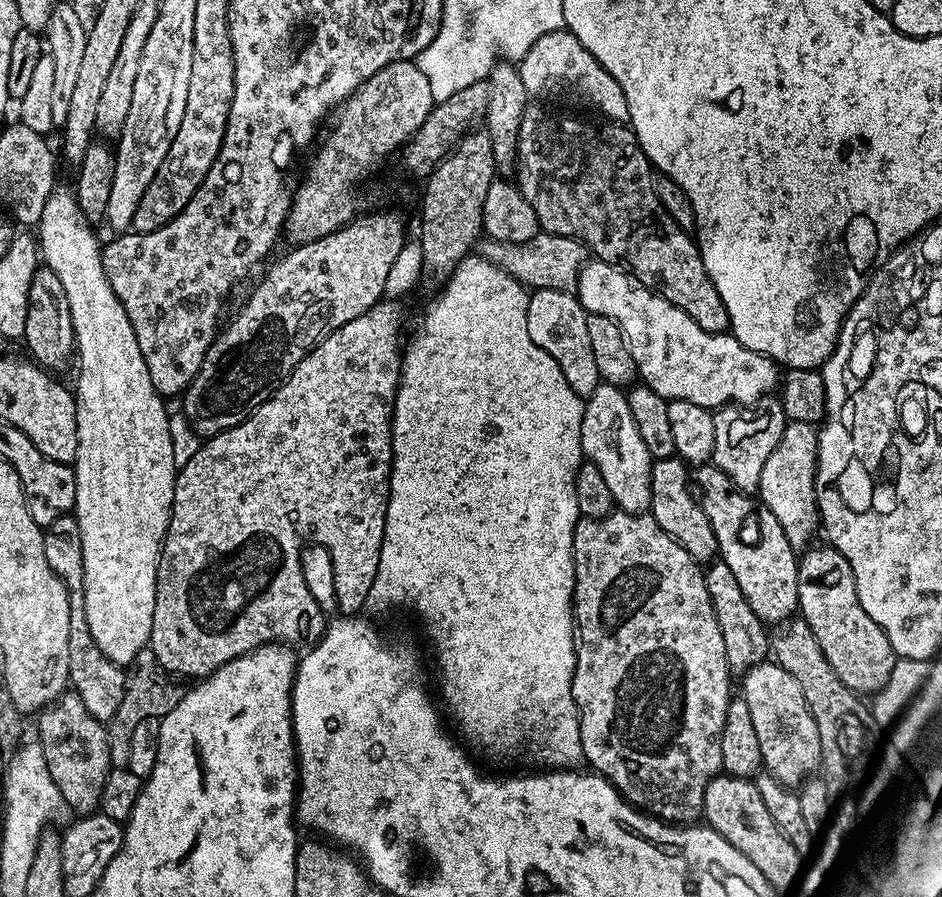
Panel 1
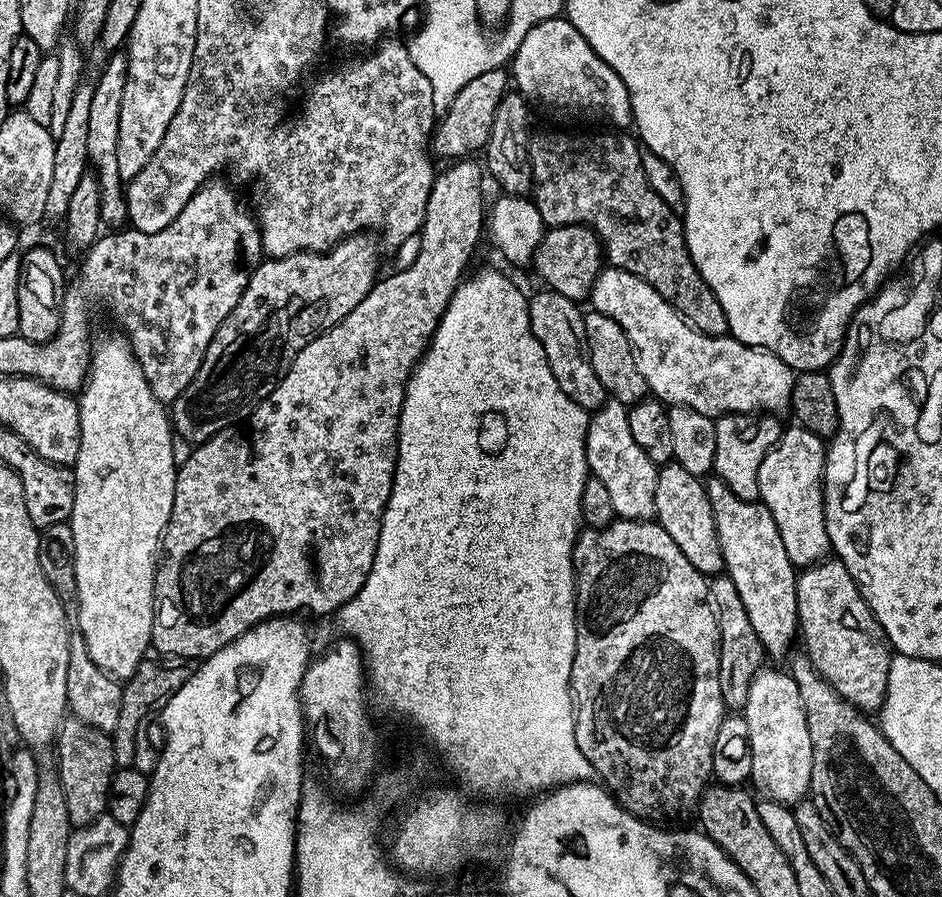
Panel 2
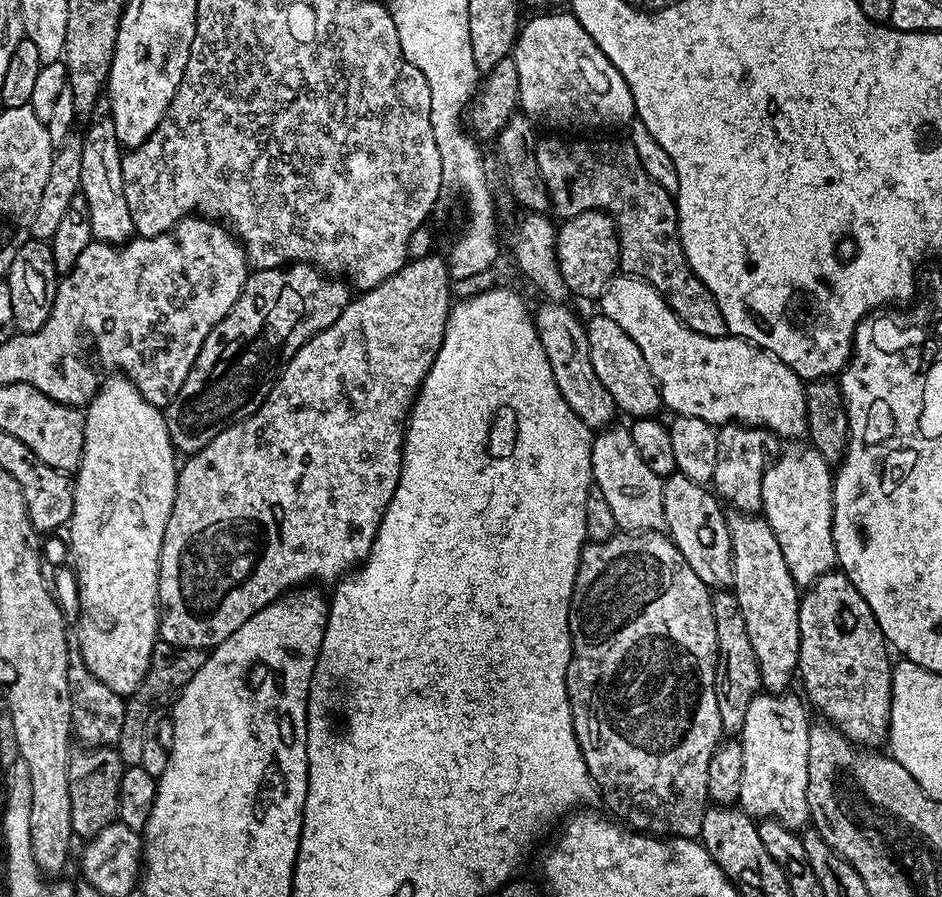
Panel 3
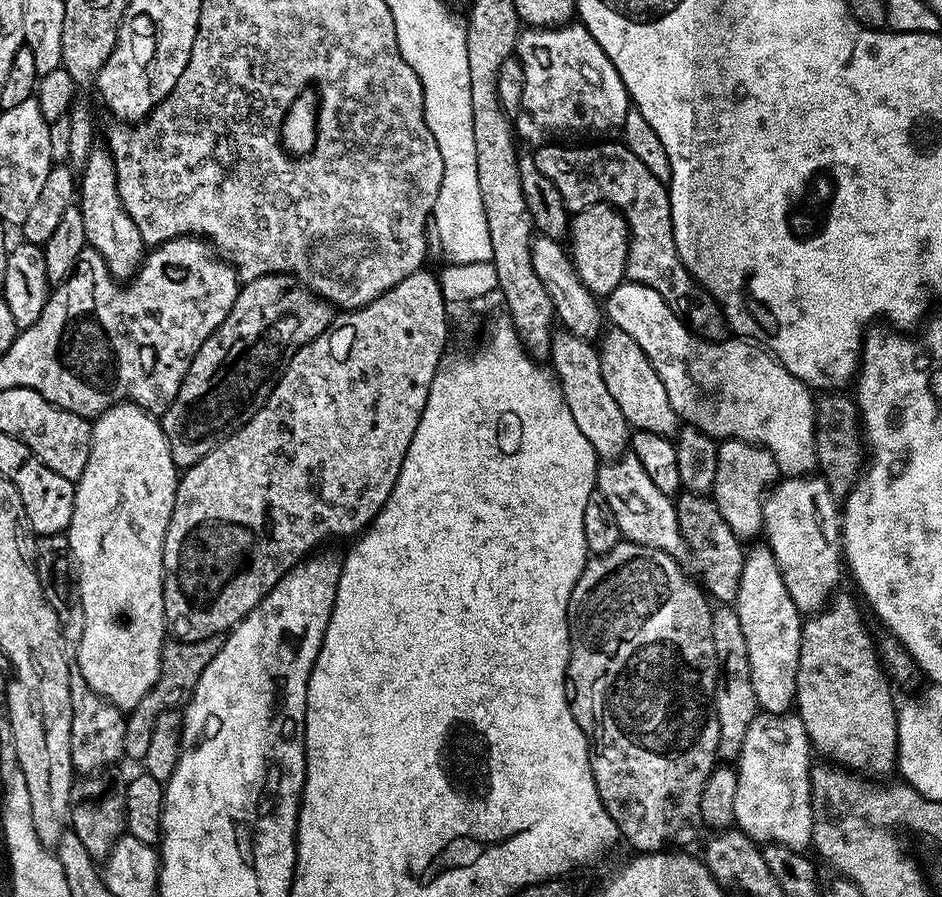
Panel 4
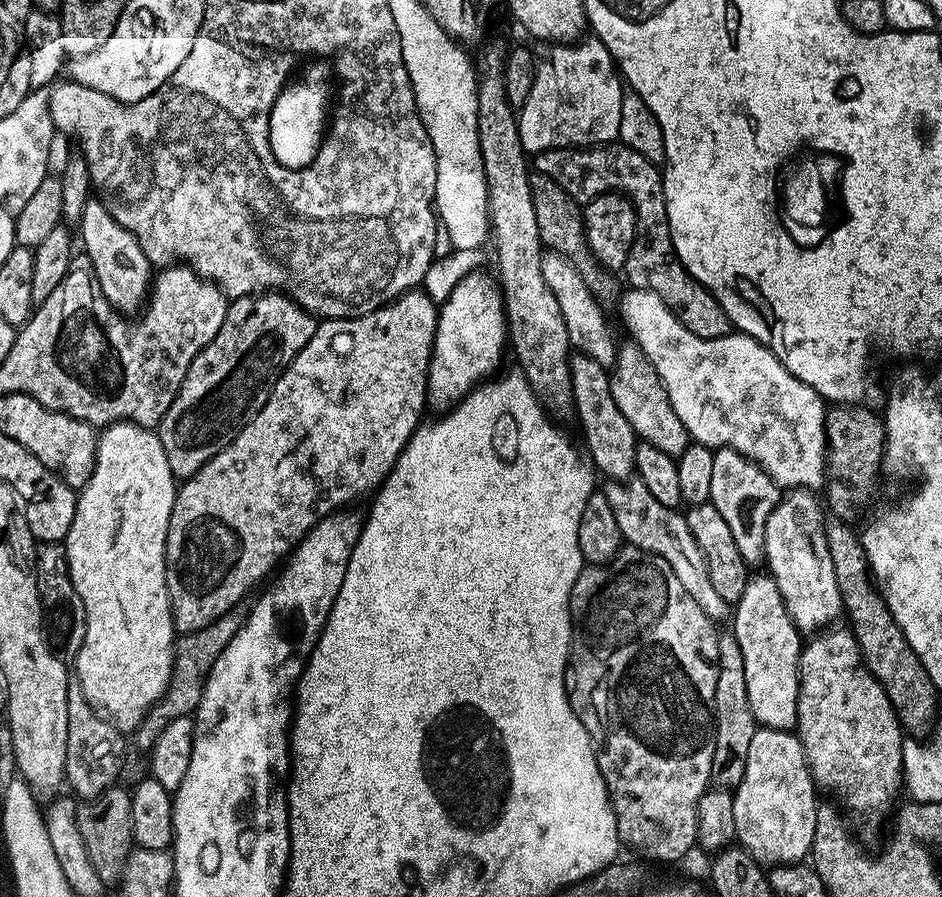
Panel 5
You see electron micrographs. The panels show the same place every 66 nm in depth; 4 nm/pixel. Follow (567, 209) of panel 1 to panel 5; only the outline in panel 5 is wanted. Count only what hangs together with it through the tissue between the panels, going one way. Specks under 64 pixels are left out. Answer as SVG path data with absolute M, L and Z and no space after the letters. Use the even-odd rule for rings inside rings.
M619 142L599 146L575 148L551 148L535 153L535 171L558 182L566 194L577 202L593 200L606 192L618 192L632 201L636 210L636 237L630 246L630 254L622 269L628 275L628 284L634 288L647 288L658 294L662 302L676 315L678 322L698 338L713 340L733 335L732 320L707 288L684 269L684 263L674 250L670 238L670 222L666 218L666 194L661 169L642 154L630 150Z

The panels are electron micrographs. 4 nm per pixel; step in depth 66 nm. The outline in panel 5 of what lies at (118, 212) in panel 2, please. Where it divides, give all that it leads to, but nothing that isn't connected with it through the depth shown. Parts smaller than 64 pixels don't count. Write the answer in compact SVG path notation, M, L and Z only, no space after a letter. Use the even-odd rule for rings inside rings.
M89 198L86 202L86 210L82 210L78 231L79 243L80 240L84 243L83 255L88 256L94 266L94 274L98 278L98 286L102 286L102 294L106 294L117 312L139 313L150 296L154 265L146 258L142 246L138 246L138 238L134 238L130 230L121 226L98 198Z

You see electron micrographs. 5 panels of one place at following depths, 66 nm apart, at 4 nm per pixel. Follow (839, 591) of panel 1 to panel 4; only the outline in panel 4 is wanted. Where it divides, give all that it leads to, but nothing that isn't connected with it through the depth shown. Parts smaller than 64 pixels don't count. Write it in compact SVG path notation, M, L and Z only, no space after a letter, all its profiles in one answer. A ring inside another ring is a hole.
M833 595L819 612L811 613L803 621L794 712L802 726L806 726L809 745L817 753L820 751L825 761L839 764L857 774L884 778L876 776L886 775L898 764L898 704L892 701L893 685L881 665L877 641L874 636L872 640L868 633L868 624L860 613L861 605L856 605L848 596L840 595Z

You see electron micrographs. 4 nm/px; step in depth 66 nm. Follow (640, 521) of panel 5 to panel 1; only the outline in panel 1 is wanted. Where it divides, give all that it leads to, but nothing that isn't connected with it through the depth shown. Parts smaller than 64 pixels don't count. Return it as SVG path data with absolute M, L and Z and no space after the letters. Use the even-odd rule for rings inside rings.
M601 382L584 400L582 414L582 450L583 459L589 464L596 464L602 470L602 478L612 495L613 505L624 512L644 514L651 509L650 470L654 457L648 453L642 438L638 435L638 426L634 426L634 417L630 415L628 398L623 387Z

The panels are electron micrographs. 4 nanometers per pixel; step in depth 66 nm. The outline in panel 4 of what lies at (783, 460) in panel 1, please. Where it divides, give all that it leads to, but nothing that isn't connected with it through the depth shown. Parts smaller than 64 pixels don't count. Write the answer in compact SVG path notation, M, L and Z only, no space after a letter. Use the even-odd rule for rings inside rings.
M819 474L781 479L764 498L762 536L768 549L774 554L778 570L782 574L782 582L786 582L786 590L790 593L790 598L794 598L794 606L801 614L819 612L837 591L836 583L840 580L840 568L842 572L841 519L837 497L833 496L830 486Z

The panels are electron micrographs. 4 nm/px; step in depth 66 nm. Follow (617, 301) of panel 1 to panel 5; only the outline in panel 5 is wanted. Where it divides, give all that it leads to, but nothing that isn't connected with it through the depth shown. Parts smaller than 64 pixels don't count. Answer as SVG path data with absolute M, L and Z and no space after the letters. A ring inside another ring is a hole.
M629 287L619 297L619 304L620 316L632 335L629 337L644 351L646 358L650 358L654 370L658 370L658 378L662 378L666 394L689 433L696 434L700 428L701 434L708 436L701 436L706 447L738 450L738 454L753 460L782 490L823 489L828 454L828 441L824 439L824 397L806 386L806 382L794 378L779 358L754 338L733 334L707 340L690 334L690 330L686 330L686 326L682 326L682 322L678 322L676 315L668 309L666 302L647 288Z

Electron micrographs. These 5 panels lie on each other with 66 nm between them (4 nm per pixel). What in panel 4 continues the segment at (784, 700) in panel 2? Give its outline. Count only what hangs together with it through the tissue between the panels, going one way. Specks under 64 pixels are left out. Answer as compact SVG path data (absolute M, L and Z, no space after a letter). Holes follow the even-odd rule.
M761 711L754 718L754 722L750 722L750 730L746 730L746 742L742 742L742 750L740 758L735 765L736 777L738 778L738 790L734 794L734 824L740 831L745 832L751 840L757 842L767 842L770 844L781 844L787 848L793 848L796 852L804 852L812 842L812 765L814 756L810 751L808 735L806 734L806 726L802 726L799 716L791 711L786 712L766 712Z

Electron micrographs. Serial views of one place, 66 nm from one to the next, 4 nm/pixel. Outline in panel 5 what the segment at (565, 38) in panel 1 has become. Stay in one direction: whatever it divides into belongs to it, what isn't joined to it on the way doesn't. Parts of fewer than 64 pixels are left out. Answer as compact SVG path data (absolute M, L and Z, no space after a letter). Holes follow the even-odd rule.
M584 38L570 44L540 42L535 47L534 84L530 86L530 94L526 102L518 110L520 141L525 153L535 154L551 148L575 148L613 143L620 135L622 98L626 94L626 88L612 55L608 53L602 41Z

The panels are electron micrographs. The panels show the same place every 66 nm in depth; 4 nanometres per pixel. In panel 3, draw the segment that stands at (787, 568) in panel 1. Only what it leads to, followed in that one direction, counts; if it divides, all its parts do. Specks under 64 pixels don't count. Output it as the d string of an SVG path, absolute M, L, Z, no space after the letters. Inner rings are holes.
M732 510L727 513L727 518L734 562L732 588L738 598L738 606L742 606L742 618L746 618L746 630L750 634L750 646L754 646L754 658L758 658L760 682L765 693L784 694L789 691L788 683L797 675L800 662L798 610L802 592L797 588L794 578L790 578L790 570L786 570L786 558L782 558L782 546L778 546L778 538L774 538L774 530L770 530L763 515Z

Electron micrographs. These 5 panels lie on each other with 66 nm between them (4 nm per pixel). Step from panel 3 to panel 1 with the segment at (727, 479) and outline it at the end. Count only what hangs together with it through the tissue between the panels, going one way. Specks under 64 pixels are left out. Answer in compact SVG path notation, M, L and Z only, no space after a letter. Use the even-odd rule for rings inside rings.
M775 395L761 396L752 404L725 404L714 412L714 450L711 463L715 464L738 490L749 494L760 491L762 482L762 466L766 466L766 458L774 454L774 446L784 433L786 417L784 407Z

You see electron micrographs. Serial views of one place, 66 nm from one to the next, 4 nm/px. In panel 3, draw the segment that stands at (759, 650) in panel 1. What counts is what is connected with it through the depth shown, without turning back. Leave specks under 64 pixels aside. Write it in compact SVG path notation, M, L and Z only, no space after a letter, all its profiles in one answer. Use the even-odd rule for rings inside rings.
M713 591L712 613L714 614L714 634L718 634L718 654L716 655L718 718L720 727L725 733L738 734L746 722L750 702L754 702L754 698L762 692L758 658L754 658L754 646L750 646L746 618L742 618L742 606L738 606L735 591Z

